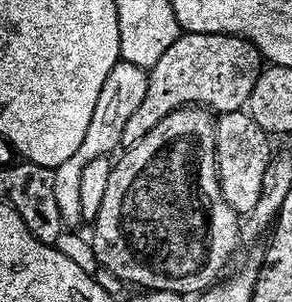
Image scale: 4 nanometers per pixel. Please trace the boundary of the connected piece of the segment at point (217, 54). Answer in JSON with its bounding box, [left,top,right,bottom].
[123,33,264,144]

